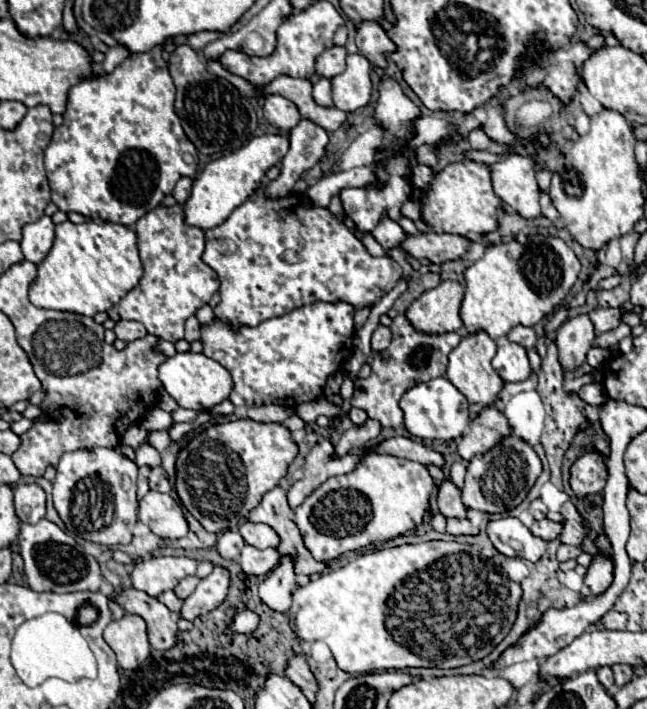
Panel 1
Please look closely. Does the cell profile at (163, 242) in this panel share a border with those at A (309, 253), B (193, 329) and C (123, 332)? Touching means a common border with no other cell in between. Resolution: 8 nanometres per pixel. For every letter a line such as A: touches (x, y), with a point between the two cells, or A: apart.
A: touches (208, 264)
B: touches (185, 323)
C: touches (139, 322)

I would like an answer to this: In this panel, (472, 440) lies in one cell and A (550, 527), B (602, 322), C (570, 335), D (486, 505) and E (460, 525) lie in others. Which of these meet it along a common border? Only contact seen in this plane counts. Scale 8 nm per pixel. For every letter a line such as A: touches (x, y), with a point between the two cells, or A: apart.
A: apart
B: apart
C: apart
D: touches (487, 450)
E: apart

